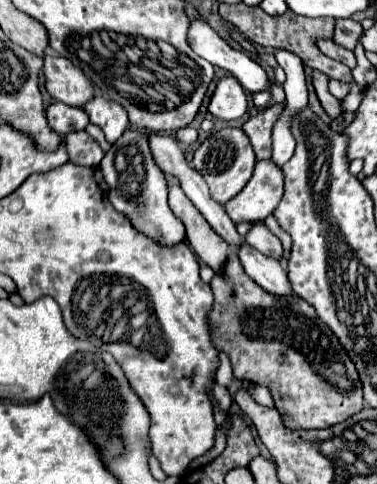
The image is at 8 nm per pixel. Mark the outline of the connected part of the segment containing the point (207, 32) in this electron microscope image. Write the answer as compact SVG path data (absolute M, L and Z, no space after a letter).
M191 20L187 42L193 48L193 52L205 58L207 62L229 70L245 90L261 92L271 86L265 70L247 54L231 48L205 20Z

